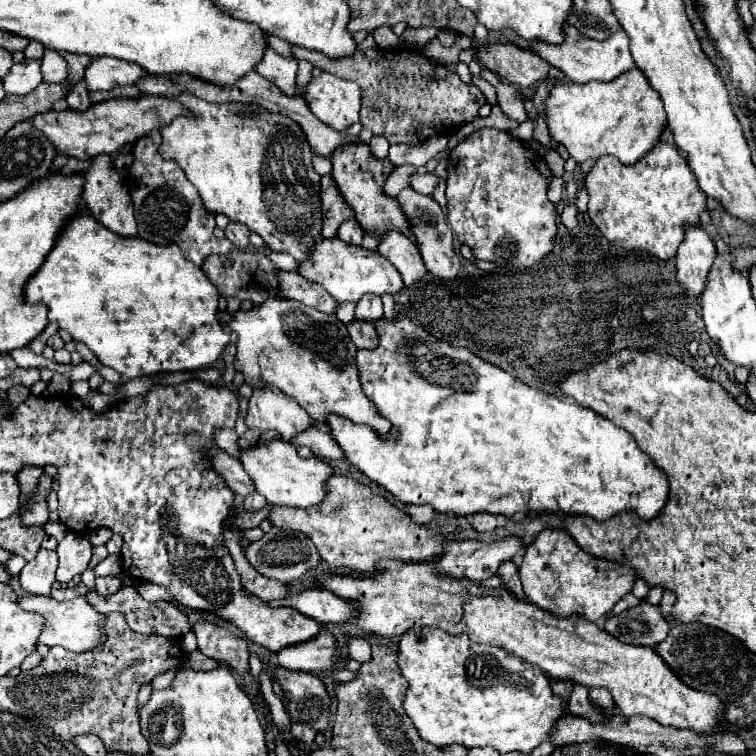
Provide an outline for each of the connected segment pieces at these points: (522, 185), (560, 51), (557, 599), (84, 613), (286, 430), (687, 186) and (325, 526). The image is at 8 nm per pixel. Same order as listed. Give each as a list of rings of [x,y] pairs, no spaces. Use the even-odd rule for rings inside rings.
[[[479,129],[449,153],[447,173],[447,221],[457,239],[469,245],[477,259],[501,263],[503,267],[531,267],[553,249],[553,237],[557,233],[557,209],[547,199],[551,171],[545,159],[537,157],[531,149],[527,149],[525,143],[499,129]]]
[[[565,25],[565,41],[573,41],[573,43],[567,43],[565,47],[551,45],[551,43],[525,43],[523,39],[517,39],[517,35],[501,35],[501,37],[505,37],[507,43],[513,43],[513,45],[517,45],[521,49],[537,53],[541,59],[545,59],[553,67],[561,69],[575,83],[611,81],[611,79],[619,77],[621,73],[625,73],[627,69],[633,67],[633,57],[629,53],[629,37],[625,35],[625,31],[617,31],[611,37],[607,37],[605,41],[595,41],[591,37],[581,35],[575,27]]]
[[[543,529],[525,549],[519,579],[527,601],[537,603],[537,607],[551,611],[557,617],[583,615],[587,621],[597,621],[607,615],[625,593],[631,591],[635,573],[629,567],[609,563],[581,551],[575,539],[563,529]]]
[[[25,595],[19,599],[19,607],[23,607],[25,611],[37,611],[39,615],[43,615],[45,619],[45,629],[41,631],[41,643],[49,645],[49,647],[63,647],[67,651],[73,653],[83,653],[83,651],[91,651],[97,649],[105,643],[107,635],[103,629],[105,623],[105,615],[95,611],[93,605],[89,605],[89,601],[85,601],[83,597],[79,599],[71,599],[65,603],[55,601],[53,597],[37,597],[37,595]]]
[[[261,387],[253,389],[249,399],[247,427],[277,429],[285,441],[291,441],[309,427],[309,415],[295,403],[295,399],[285,397],[275,387]]]
[[[657,143],[635,165],[621,165],[617,157],[599,157],[593,169],[587,173],[587,193],[589,193],[587,215],[611,243],[623,249],[649,251],[659,259],[673,257],[673,251],[677,251],[679,243],[683,241],[683,225],[685,223],[699,225],[701,223],[699,213],[705,211],[705,201],[707,201],[687,161],[681,157],[677,147],[669,143]]]
[[[331,475],[329,481],[325,483],[327,497],[317,503],[317,507],[307,507],[307,509],[295,509],[295,507],[281,507],[273,505],[267,519],[271,521],[273,527],[285,527],[291,531],[305,533],[317,547],[321,559],[329,565],[331,571],[355,571],[359,575],[375,575],[375,563],[381,557],[419,557],[419,559],[435,559],[435,555],[441,553],[445,547],[445,537],[437,529],[429,529],[423,525],[417,525],[411,521],[411,517],[393,507],[385,497],[373,493],[369,487],[343,477],[343,475]]]

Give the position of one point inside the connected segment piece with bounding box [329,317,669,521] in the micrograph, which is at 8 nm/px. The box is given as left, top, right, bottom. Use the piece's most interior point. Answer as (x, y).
(467, 438)

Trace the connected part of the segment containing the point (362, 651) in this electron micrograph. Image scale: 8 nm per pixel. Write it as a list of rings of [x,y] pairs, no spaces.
[[[349,637],[349,639],[347,639],[347,647],[349,647],[349,655],[351,655],[355,661],[359,661],[359,663],[371,661],[371,645],[367,643],[367,639]]]

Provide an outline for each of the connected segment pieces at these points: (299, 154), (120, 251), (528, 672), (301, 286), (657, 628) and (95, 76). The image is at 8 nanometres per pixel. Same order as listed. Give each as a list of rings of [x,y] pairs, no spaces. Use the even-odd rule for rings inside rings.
[[[181,93],[181,97],[177,99],[185,103],[185,107],[195,117],[177,117],[171,125],[161,129],[161,157],[177,161],[177,165],[185,171],[187,179],[197,187],[203,205],[209,213],[223,213],[229,217],[229,221],[247,225],[249,231],[255,231],[263,237],[265,247],[273,253],[289,253],[301,263],[309,259],[313,243],[323,239],[323,207],[321,175],[313,169],[313,153],[301,127],[285,115],[275,115],[265,109],[243,103],[217,105],[201,101],[189,93]]]
[[[81,211],[67,223],[41,269],[29,279],[25,299],[31,305],[45,303],[51,321],[57,321],[75,341],[85,343],[101,365],[115,369],[127,379],[207,369],[231,341],[217,317],[217,287],[213,287],[201,267],[183,257],[175,243],[161,247],[139,237],[123,239],[101,227],[89,211]]]
[[[427,629],[427,633],[423,633],[423,639],[419,639],[415,631],[407,631],[399,641],[399,667],[409,681],[409,691],[403,707],[413,719],[421,739],[437,747],[459,743],[467,749],[493,747],[499,753],[521,751],[529,755],[537,745],[551,739],[557,721],[567,715],[565,699],[553,695],[549,677],[543,675],[539,667],[533,667],[523,659],[509,655],[505,649],[493,645],[475,645],[463,635],[451,637],[443,631]]]
[[[281,271],[279,281],[281,281],[279,289],[285,297],[305,303],[325,315],[335,315],[339,303],[321,285],[301,277],[299,273],[289,273],[289,271]]]
[[[641,601],[637,607],[631,607],[621,615],[609,617],[603,629],[621,643],[655,647],[669,633],[669,623],[661,615],[659,607]]]
[[[99,57],[85,71],[85,83],[91,91],[111,91],[119,85],[135,85],[147,75],[145,69],[121,59]]]

